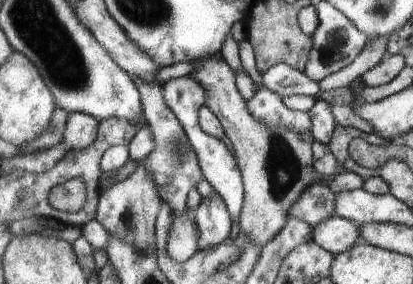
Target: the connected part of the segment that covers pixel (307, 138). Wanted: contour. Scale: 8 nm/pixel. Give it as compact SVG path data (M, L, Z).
M220 53L193 62L195 67L190 75L205 89L205 105L216 115L233 143L243 177L244 197L239 231L252 244L263 247L283 229L292 204L318 178L317 173L310 172L314 166L314 136L311 131L298 134L285 126L269 126L254 117L247 107L247 101L238 93L235 72Z

